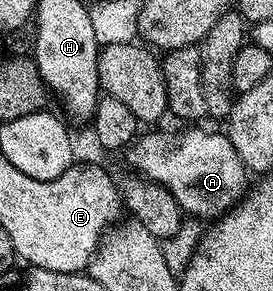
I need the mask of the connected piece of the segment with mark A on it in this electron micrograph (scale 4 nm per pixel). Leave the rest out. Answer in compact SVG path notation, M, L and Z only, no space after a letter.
M201 127L186 128L189 130L182 135L181 141L165 133L142 132L128 146L125 161L131 168L138 169L137 173L143 175L146 182L169 189L190 218L219 219L245 196L247 170L229 136L224 132L208 133L197 128Z

